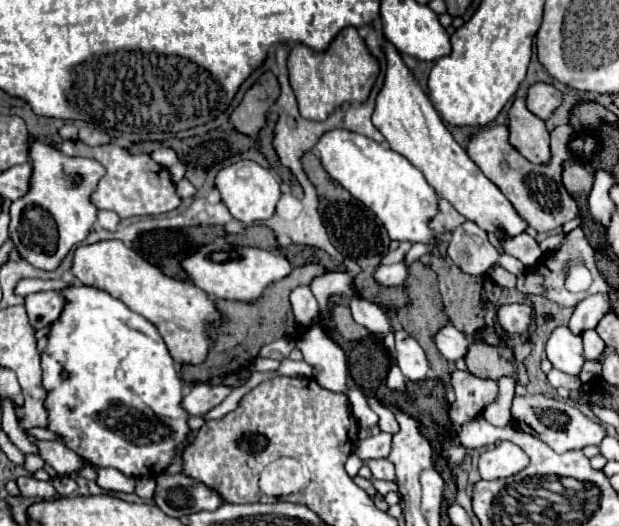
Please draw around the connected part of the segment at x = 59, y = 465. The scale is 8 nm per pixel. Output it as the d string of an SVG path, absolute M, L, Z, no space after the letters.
M29 437L29 439L39 447L41 457L57 471L57 475L73 475L85 467L85 461L75 451L65 447L63 443L35 441L33 437Z

